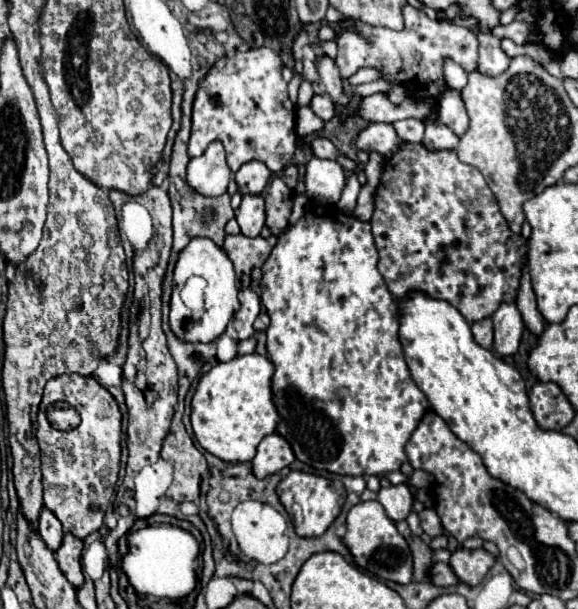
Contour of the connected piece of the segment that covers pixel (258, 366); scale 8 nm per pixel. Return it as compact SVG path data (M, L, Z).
M253 352L217 364L199 380L191 404L191 424L207 452L225 462L249 462L255 458L259 442L279 426L279 410L275 410L271 390L273 374L275 366L271 366L271 360Z

